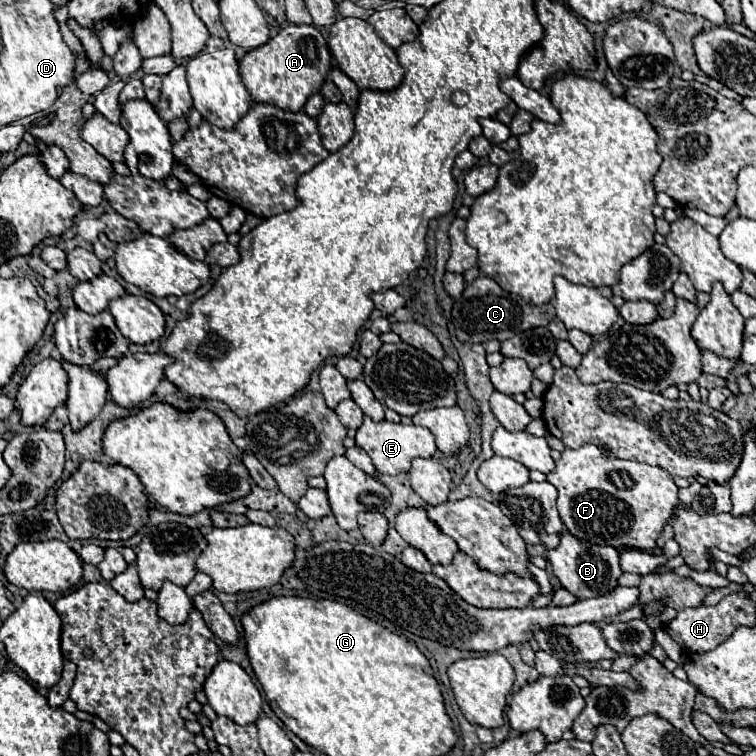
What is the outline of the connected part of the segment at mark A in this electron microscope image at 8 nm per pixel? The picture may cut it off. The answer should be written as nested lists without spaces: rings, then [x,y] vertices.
[[[286,25],[266,45],[248,51],[240,65],[240,75],[256,103],[268,103],[284,111],[302,111],[308,97],[318,93],[328,71],[330,53],[322,33],[312,25]]]

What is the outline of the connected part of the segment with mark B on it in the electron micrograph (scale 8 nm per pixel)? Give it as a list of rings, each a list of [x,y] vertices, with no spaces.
[[[568,531],[560,535],[560,545],[556,549],[548,549],[548,561],[552,563],[554,575],[560,579],[562,587],[568,589],[576,599],[600,597],[600,595],[610,593],[618,585],[616,579],[622,575],[618,559],[620,555],[614,547],[590,545],[586,541],[572,537]]]

